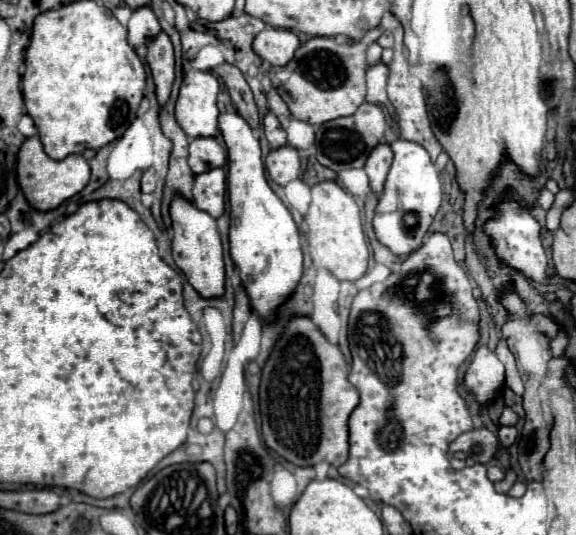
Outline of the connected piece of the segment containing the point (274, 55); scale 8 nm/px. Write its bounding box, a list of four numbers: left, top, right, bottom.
[254,28,300,66]

